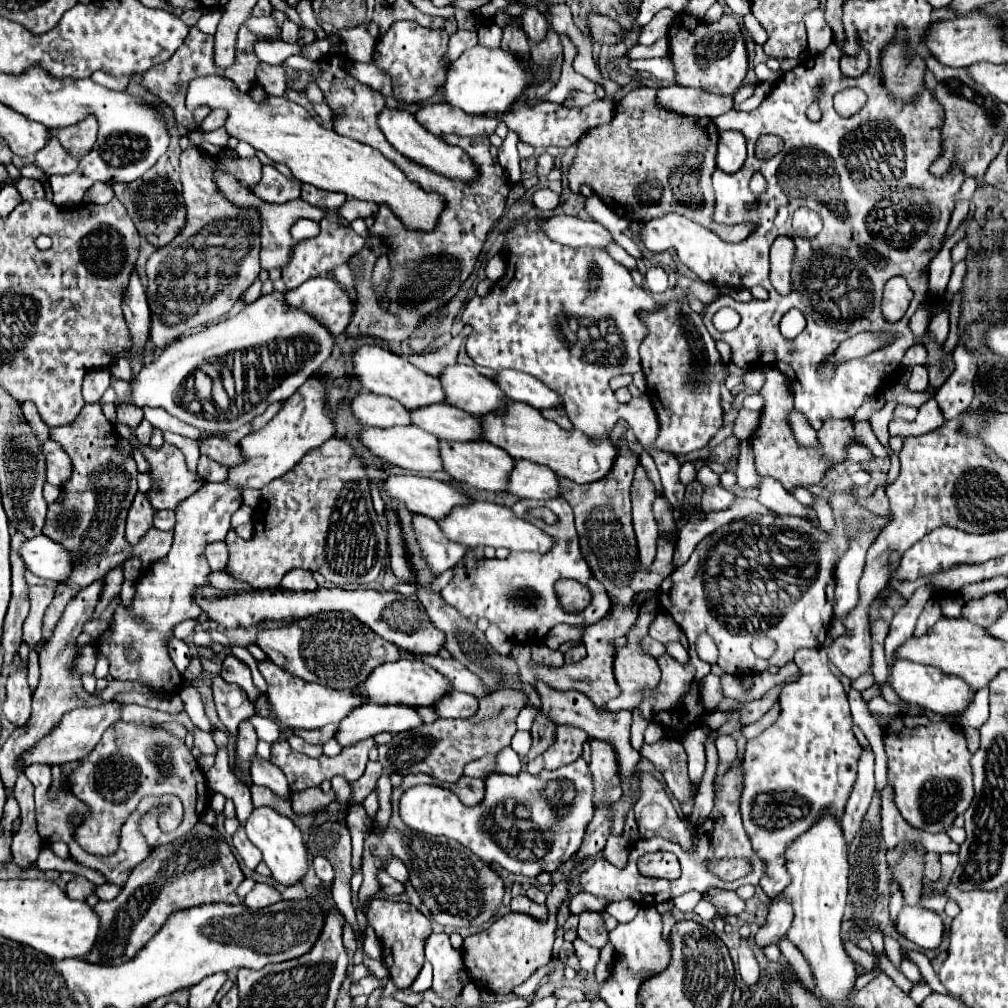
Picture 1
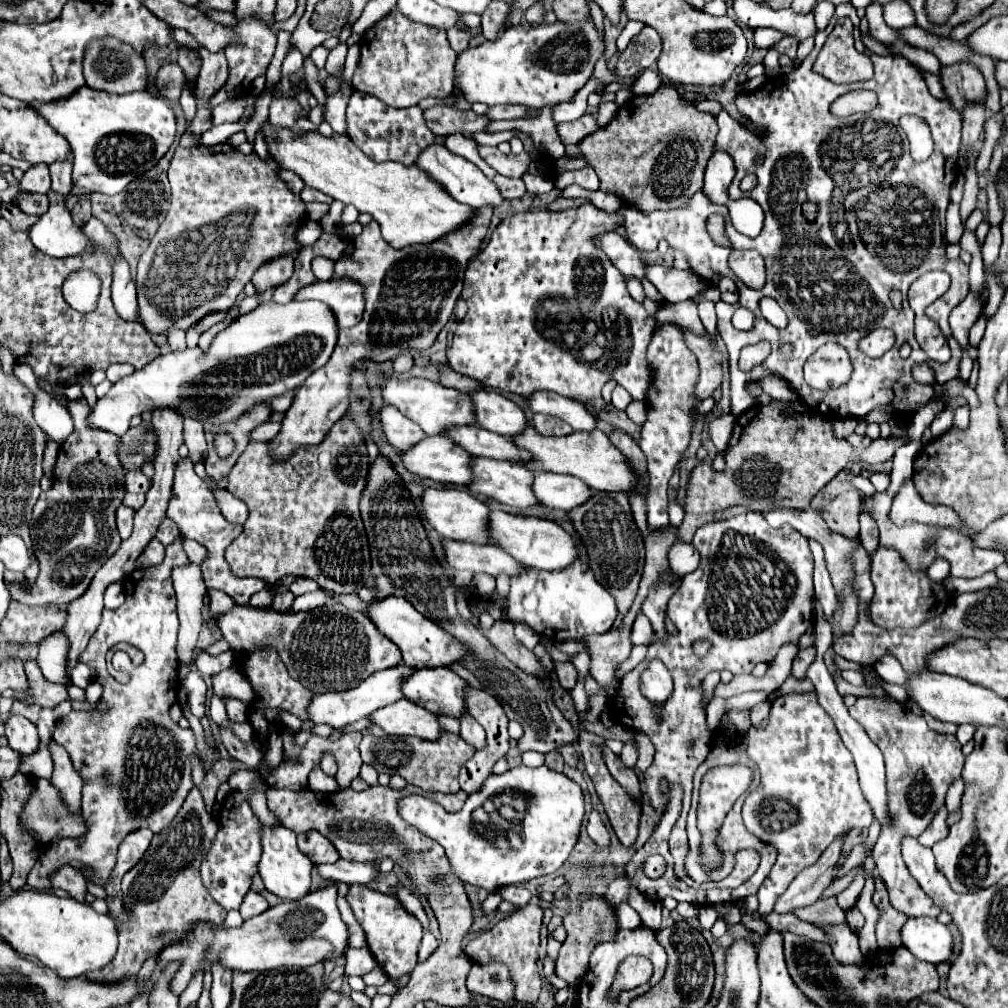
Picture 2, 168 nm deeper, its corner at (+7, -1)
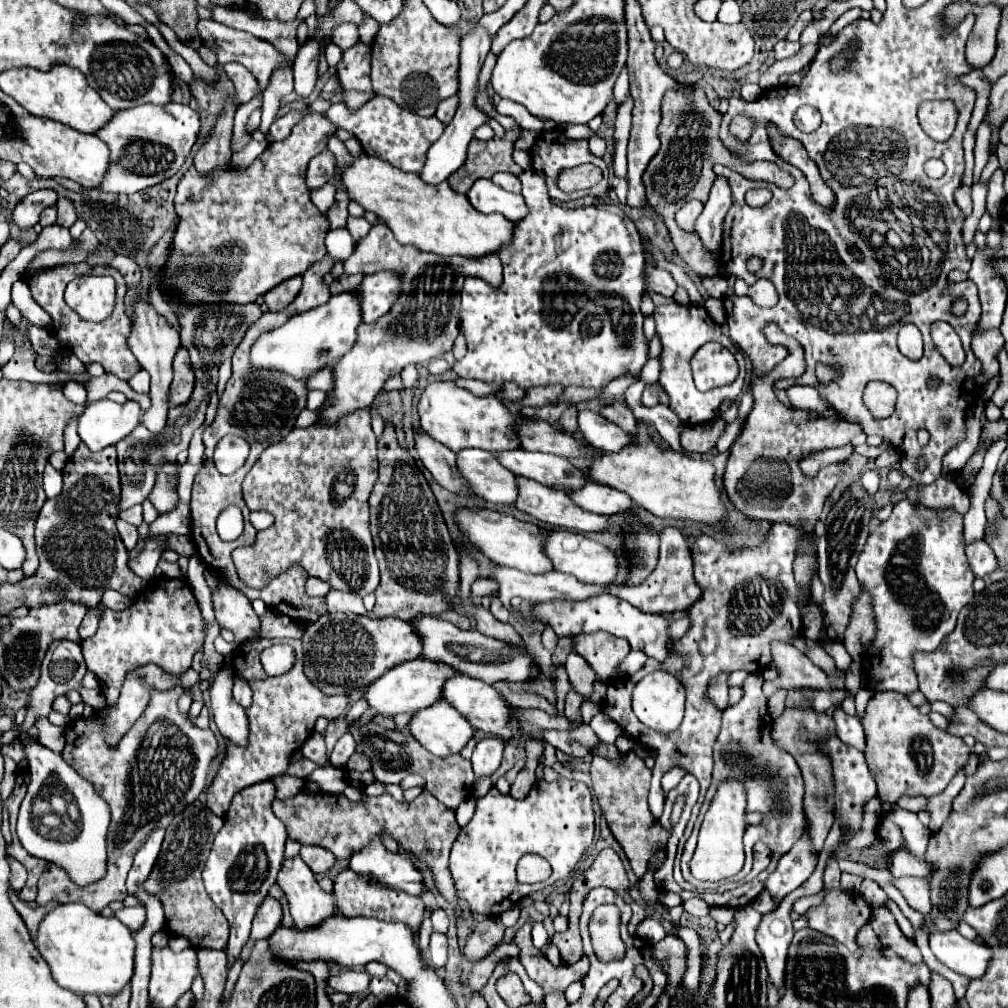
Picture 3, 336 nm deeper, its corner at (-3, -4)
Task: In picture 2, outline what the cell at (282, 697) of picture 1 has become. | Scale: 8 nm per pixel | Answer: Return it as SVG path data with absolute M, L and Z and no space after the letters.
M402 663L402 665L396 665L396 667L384 669L384 671L376 671L376 675L370 675L364 683L360 683L360 687L356 687L352 691L316 695L308 705L310 721L314 721L316 725L328 723L334 729L356 723L358 719L372 715L372 711L378 711L380 707L386 707L388 703L396 703L400 697L404 697L402 683L404 683L404 679L408 679L408 675L412 675L412 671L414 671L414 667L408 667L408 665Z

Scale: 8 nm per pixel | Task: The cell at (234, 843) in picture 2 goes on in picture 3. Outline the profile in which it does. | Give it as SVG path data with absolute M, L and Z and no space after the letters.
M272 780L248 786L246 790L240 790L234 796L230 810L224 816L224 826L220 834L216 834L210 858L202 872L206 892L230 922L230 940L226 946L228 968L234 966L242 946L246 944L250 936L252 918L262 900L266 898L268 888L276 882L276 874L284 860L286 828L270 808L274 798L276 790Z

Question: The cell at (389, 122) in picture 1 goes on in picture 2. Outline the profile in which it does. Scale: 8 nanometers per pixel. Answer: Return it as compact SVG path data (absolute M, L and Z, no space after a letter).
M432 143L420 157L418 157L418 163L416 165L420 165L420 169L424 169L430 177L434 177L436 181L440 181L440 185L444 185L446 187L446 191L454 197L454 199L458 199L460 203L464 203L464 205L470 205L470 207L474 207L474 209L480 209L480 207L486 207L486 205L490 205L490 207L498 207L498 205L502 205L502 195L500 195L500 191L498 191L498 187L492 183L492 181L488 181L486 177L484 177L484 173L480 173L480 169L476 169L470 161L466 161L464 157L460 157L460 155L454 155L452 151L448 151L444 145L440 145L440 143Z

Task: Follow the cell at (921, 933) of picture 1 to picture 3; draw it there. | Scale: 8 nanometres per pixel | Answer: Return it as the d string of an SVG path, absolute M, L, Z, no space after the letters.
M958 930L930 932L930 950L944 966L968 978L982 976L990 960L990 948L986 944L966 940Z

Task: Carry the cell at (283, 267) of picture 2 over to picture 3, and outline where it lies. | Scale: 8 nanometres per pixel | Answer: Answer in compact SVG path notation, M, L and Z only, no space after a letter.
M302 276L288 278L286 282L280 282L270 292L264 294L264 302L268 304L268 310L282 310L282 306L288 306L288 302L294 300L294 294L298 294L302 286Z

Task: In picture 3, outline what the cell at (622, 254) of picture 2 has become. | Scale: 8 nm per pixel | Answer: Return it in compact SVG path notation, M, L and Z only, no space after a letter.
M646 264L644 268L644 286L650 292L658 292L662 296L672 296L676 290L676 282L670 276L670 272L654 266L654 264Z

